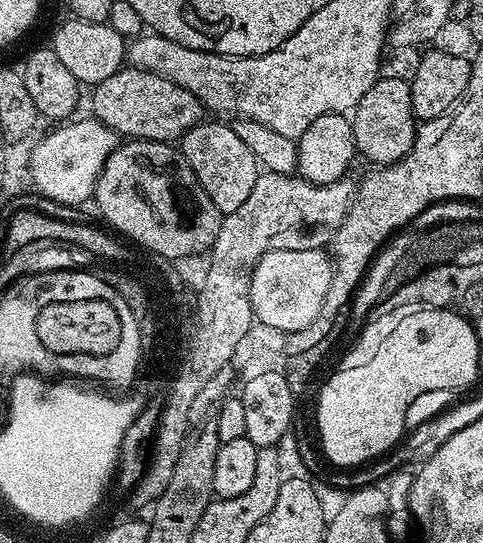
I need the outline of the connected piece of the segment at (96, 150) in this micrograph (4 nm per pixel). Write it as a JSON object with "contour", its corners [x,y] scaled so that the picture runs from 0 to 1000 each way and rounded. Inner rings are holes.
{"contour":[[[178,217],[124,227],[99,250],[70,260],[64,276],[62,337],[70,352],[126,376],[172,379],[197,359],[197,330],[242,269],[242,245],[207,221]]]}

